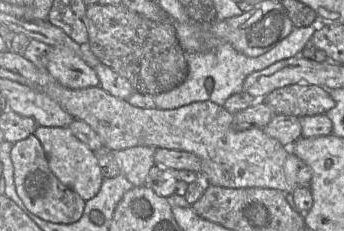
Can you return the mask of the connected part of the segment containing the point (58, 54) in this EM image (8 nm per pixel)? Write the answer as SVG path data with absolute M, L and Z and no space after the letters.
M52 46L46 70L64 87L82 89L99 86L94 68L66 46Z

